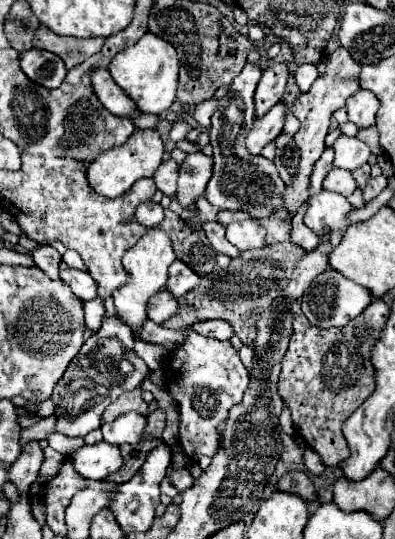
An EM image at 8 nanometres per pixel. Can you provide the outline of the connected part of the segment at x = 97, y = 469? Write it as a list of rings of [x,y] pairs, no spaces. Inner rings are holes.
[[[100,442],[94,446],[82,446],[70,454],[66,454],[68,462],[74,462],[76,472],[88,480],[100,480],[122,466],[120,450],[108,442]]]

